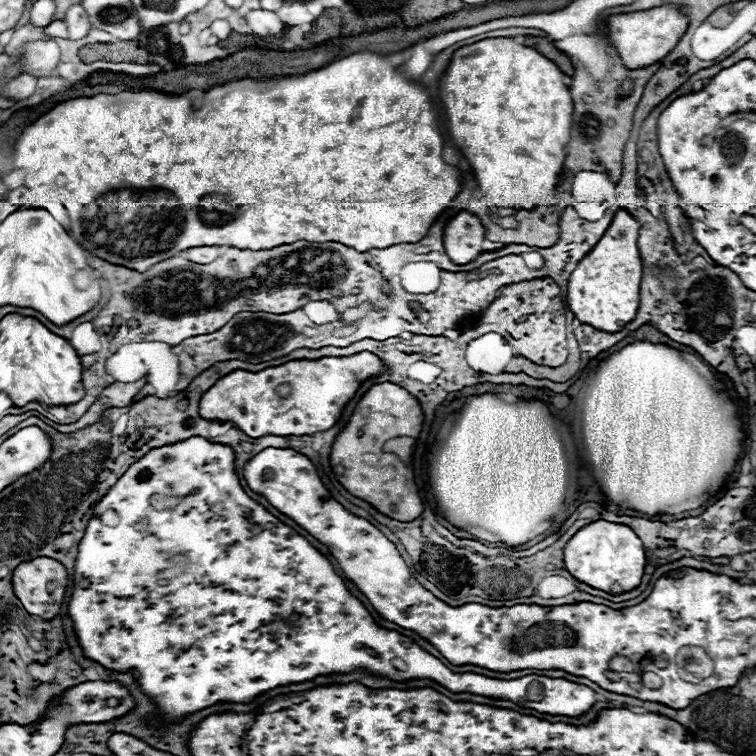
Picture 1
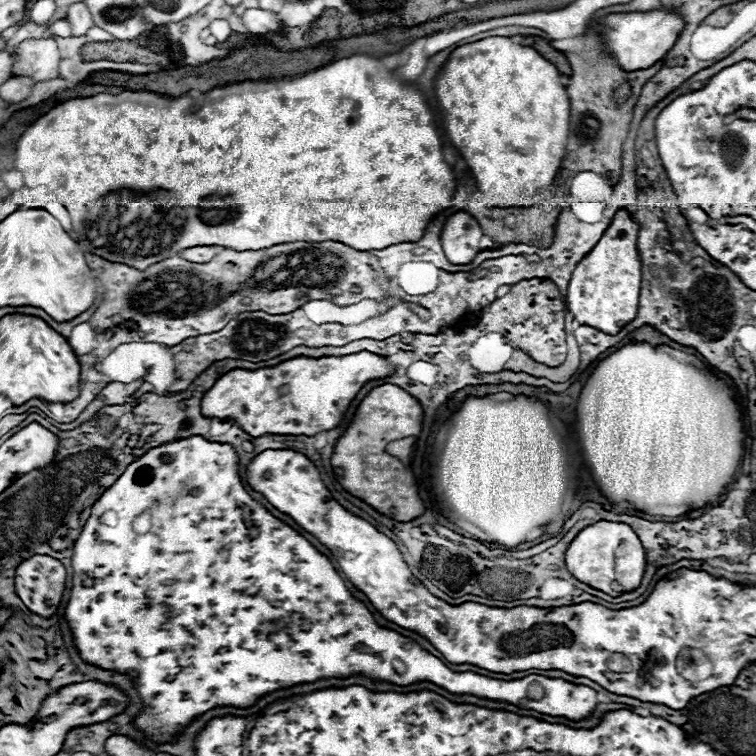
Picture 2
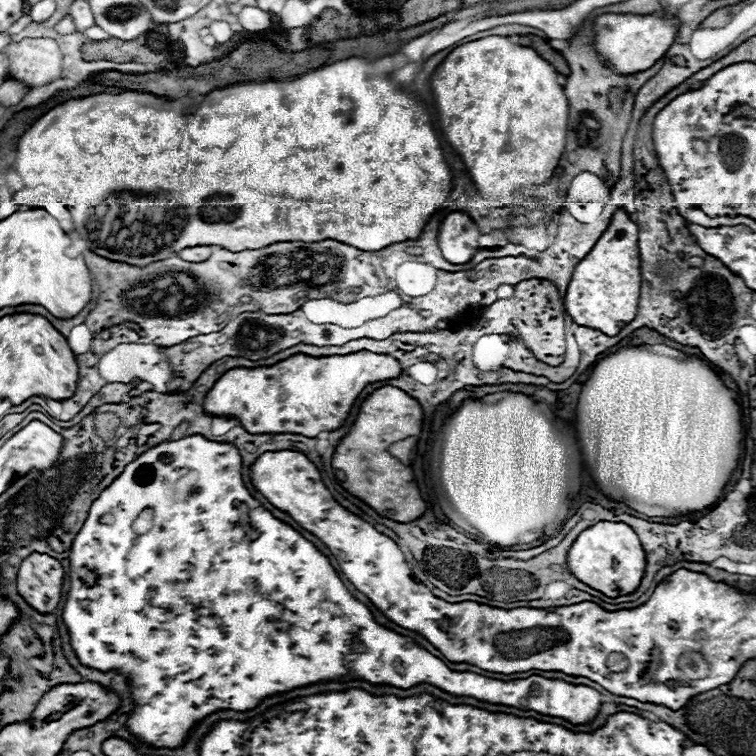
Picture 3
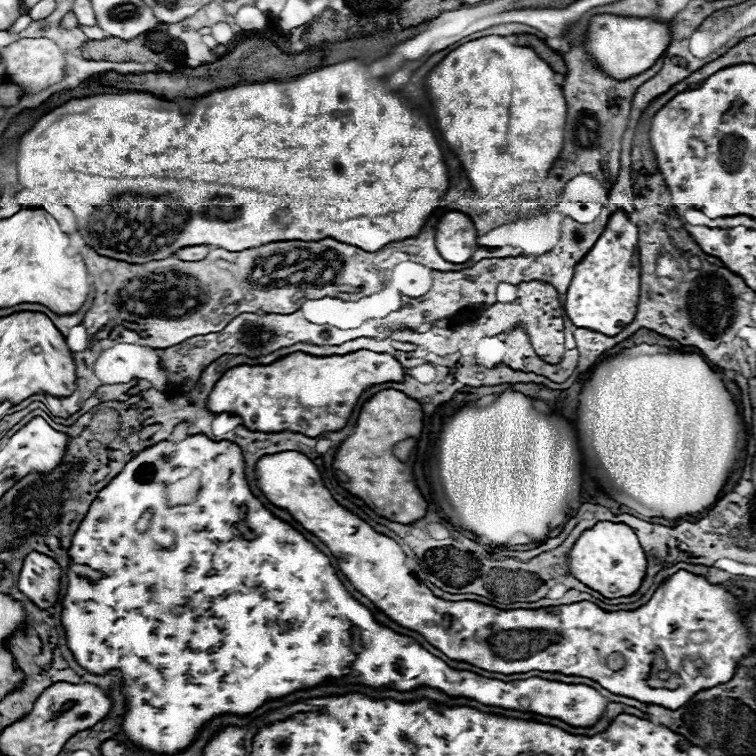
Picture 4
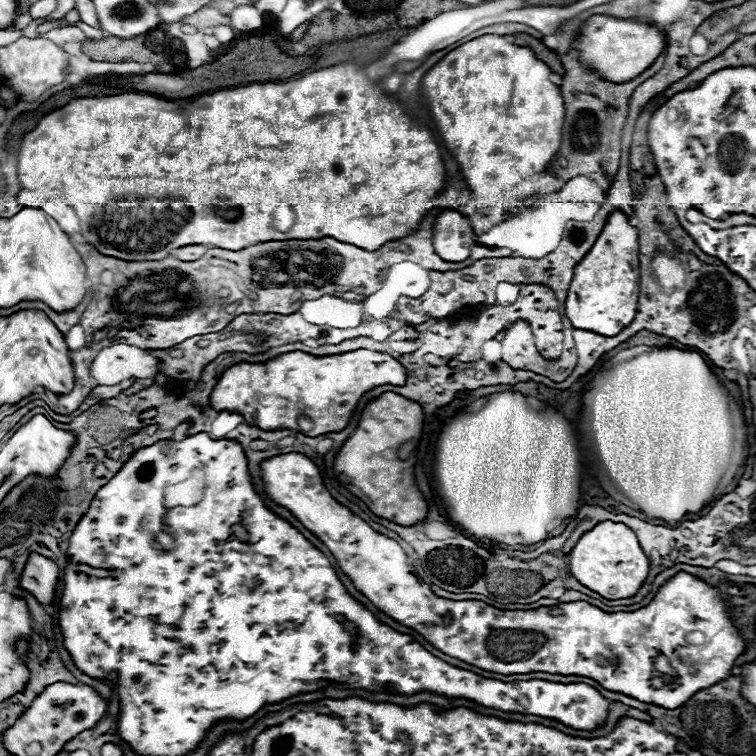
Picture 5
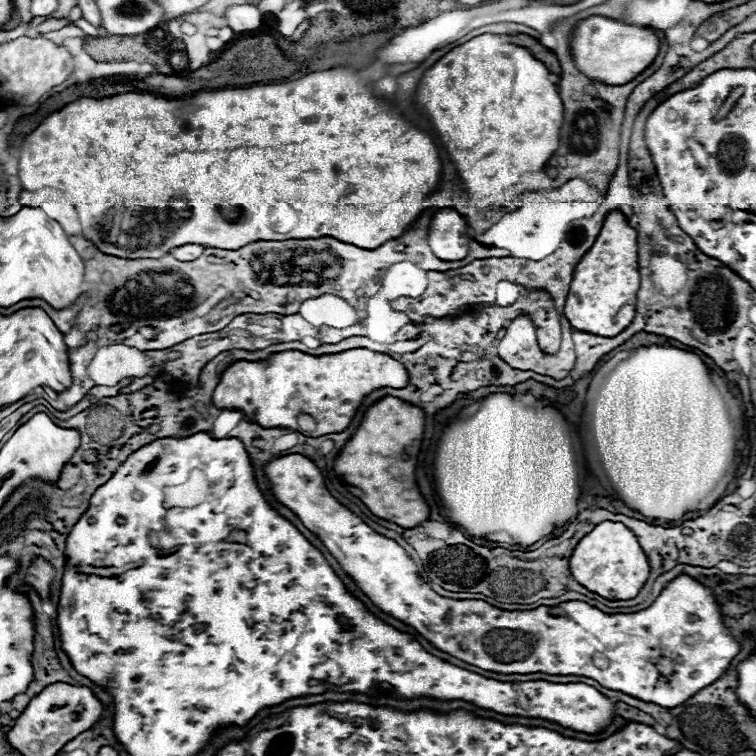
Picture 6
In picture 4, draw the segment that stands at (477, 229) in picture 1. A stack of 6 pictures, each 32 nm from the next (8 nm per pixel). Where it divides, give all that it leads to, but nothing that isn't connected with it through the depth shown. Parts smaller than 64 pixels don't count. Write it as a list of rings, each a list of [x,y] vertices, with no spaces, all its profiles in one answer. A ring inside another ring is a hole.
[[[448,212],[436,226],[436,248],[440,256],[452,264],[462,264],[472,258],[478,232],[472,220],[462,212]]]

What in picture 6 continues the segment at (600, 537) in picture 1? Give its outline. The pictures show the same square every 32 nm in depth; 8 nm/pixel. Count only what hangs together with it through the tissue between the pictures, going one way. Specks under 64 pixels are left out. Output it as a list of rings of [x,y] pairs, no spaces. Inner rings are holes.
[[[610,520],[596,524],[594,530],[590,530],[576,544],[568,564],[570,564],[570,574],[578,584],[608,600],[634,598],[638,590],[644,586],[650,572],[648,558],[640,548],[634,532],[626,528],[622,522],[610,522]]]

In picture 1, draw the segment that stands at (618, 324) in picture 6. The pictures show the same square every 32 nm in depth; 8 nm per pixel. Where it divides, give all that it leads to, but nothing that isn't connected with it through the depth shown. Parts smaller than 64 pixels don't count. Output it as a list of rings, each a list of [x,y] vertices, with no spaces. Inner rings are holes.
[[[624,210],[616,212],[612,224],[588,252],[584,260],[570,274],[566,304],[582,324],[592,324],[604,332],[620,332],[624,324],[632,322],[640,306],[640,280],[642,280],[642,258],[638,250],[640,224]]]

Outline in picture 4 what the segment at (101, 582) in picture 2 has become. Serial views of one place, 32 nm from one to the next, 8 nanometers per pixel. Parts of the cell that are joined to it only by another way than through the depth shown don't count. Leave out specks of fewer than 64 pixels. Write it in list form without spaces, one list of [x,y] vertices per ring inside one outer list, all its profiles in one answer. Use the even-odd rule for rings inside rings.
[[[194,434],[180,442],[164,440],[160,444],[154,444],[152,448],[146,448],[138,456],[134,456],[124,466],[124,472],[120,472],[120,476],[116,476],[116,480],[112,480],[112,484],[108,484],[108,488],[100,490],[100,496],[92,502],[88,516],[82,520],[76,536],[72,538],[72,546],[70,546],[68,554],[70,554],[70,566],[74,568],[66,574],[68,590],[66,590],[66,596],[62,602],[64,604],[62,606],[62,626],[66,628],[68,646],[74,652],[74,658],[78,660],[78,664],[90,672],[106,674],[110,670],[120,670],[120,674],[124,678],[124,694],[128,700],[128,712],[124,716],[122,728],[134,746],[156,752],[156,754],[162,754],[162,752],[174,754],[174,752],[184,750],[196,738],[198,730],[214,716],[220,716],[226,712],[234,712],[234,714],[254,712],[266,700],[280,698],[280,696],[286,696],[286,694],[302,690],[302,688],[318,686],[326,678],[340,678],[346,682],[360,682],[360,684],[371,688],[390,687],[399,691],[411,691],[412,688],[418,688],[418,686],[430,686],[430,688],[440,688],[442,692],[446,692],[450,696],[466,696],[466,698],[474,698],[482,704],[490,704],[490,706],[514,708],[514,710],[522,710],[522,712],[536,712],[542,716],[560,718],[572,726],[592,726],[602,716],[604,706],[606,706],[606,698],[586,684],[566,684],[566,682],[544,680],[544,678],[536,678],[536,676],[528,678],[528,680],[502,682],[502,680],[478,676],[474,672],[454,670],[446,662],[442,662],[440,658],[436,658],[434,654],[424,650],[422,646],[412,644],[412,638],[396,634],[394,630],[380,626],[374,620],[372,612],[364,604],[354,600],[350,596],[350,592],[344,588],[344,584],[338,580],[336,570],[332,568],[328,556],[324,556],[312,542],[308,542],[290,524],[282,522],[272,512],[268,512],[262,506],[262,502],[250,492],[246,478],[244,478],[242,450],[236,444],[226,442],[226,440],[214,442],[214,440],[206,438],[204,434]],[[180,468],[200,470],[200,474],[202,474],[200,476],[200,494],[192,504],[168,506],[168,492],[166,492],[168,484],[162,482],[162,478],[178,478],[176,470],[180,470]],[[144,512],[150,512],[152,518],[150,518],[150,528],[140,534],[140,532],[136,532],[134,524]],[[78,566],[88,566],[88,570],[92,570],[96,576],[92,576],[92,578],[78,576]]]

